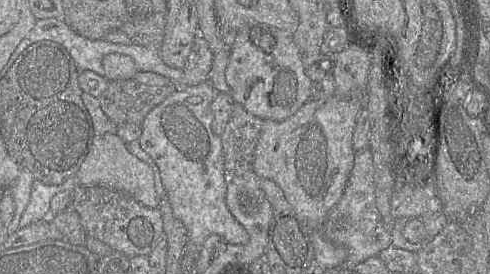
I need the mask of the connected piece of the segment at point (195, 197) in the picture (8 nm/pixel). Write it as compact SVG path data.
M208 83L177 87L153 108L141 124L139 145L155 162L173 215L187 230L190 250L199 255L204 241L212 234L234 245L249 241L246 230L235 220L226 205L224 157L220 137L212 131L211 103L216 91Z

